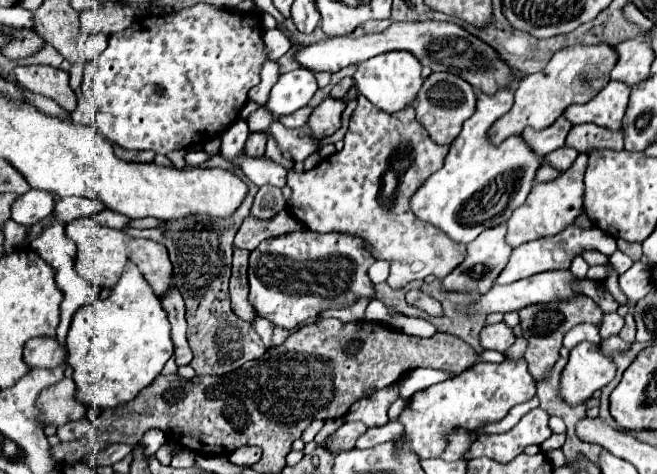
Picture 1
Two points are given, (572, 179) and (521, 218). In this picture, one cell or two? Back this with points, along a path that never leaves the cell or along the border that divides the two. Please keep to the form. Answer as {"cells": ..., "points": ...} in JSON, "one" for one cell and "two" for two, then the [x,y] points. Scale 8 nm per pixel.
{"cells":"one","points":[[563,202]]}

